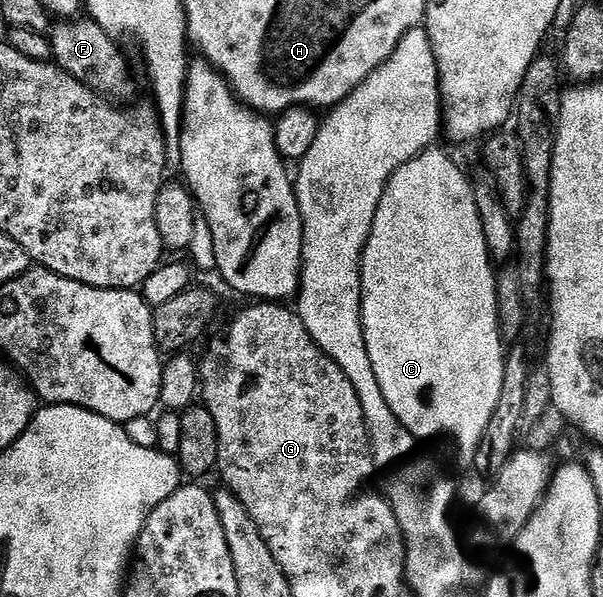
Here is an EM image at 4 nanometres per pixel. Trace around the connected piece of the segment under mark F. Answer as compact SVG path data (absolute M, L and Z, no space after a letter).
M91 18L81 19L63 20L52 27L49 45L54 63L98 95L111 96L121 102L129 101L135 94L135 88L127 60L118 48L120 45Z

